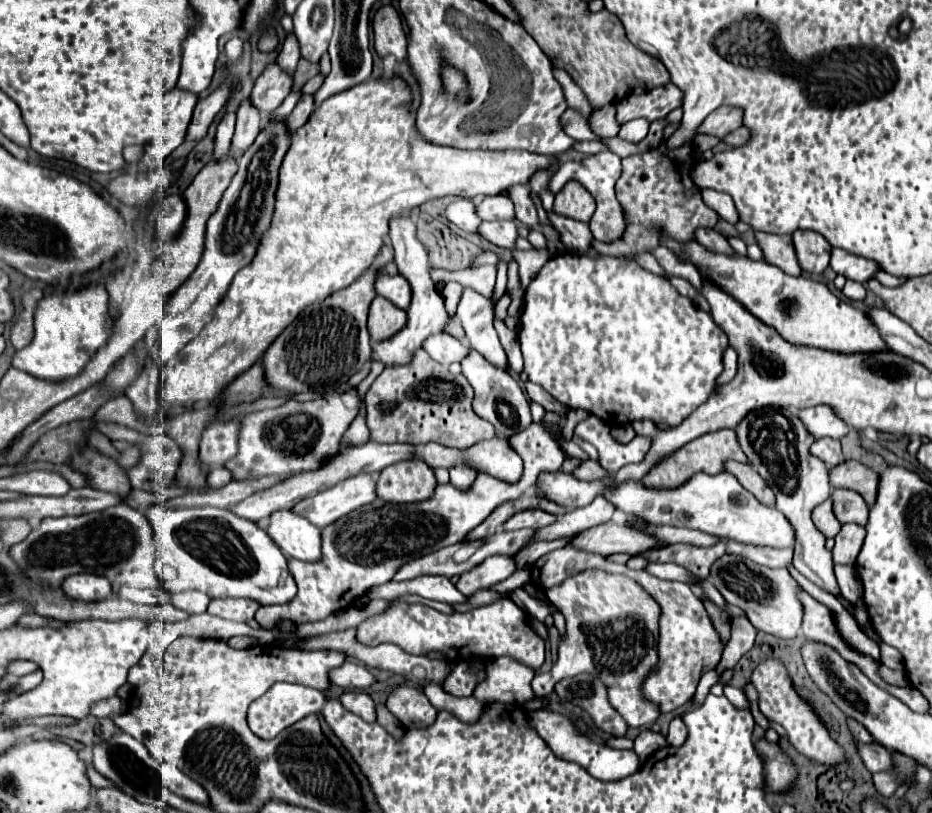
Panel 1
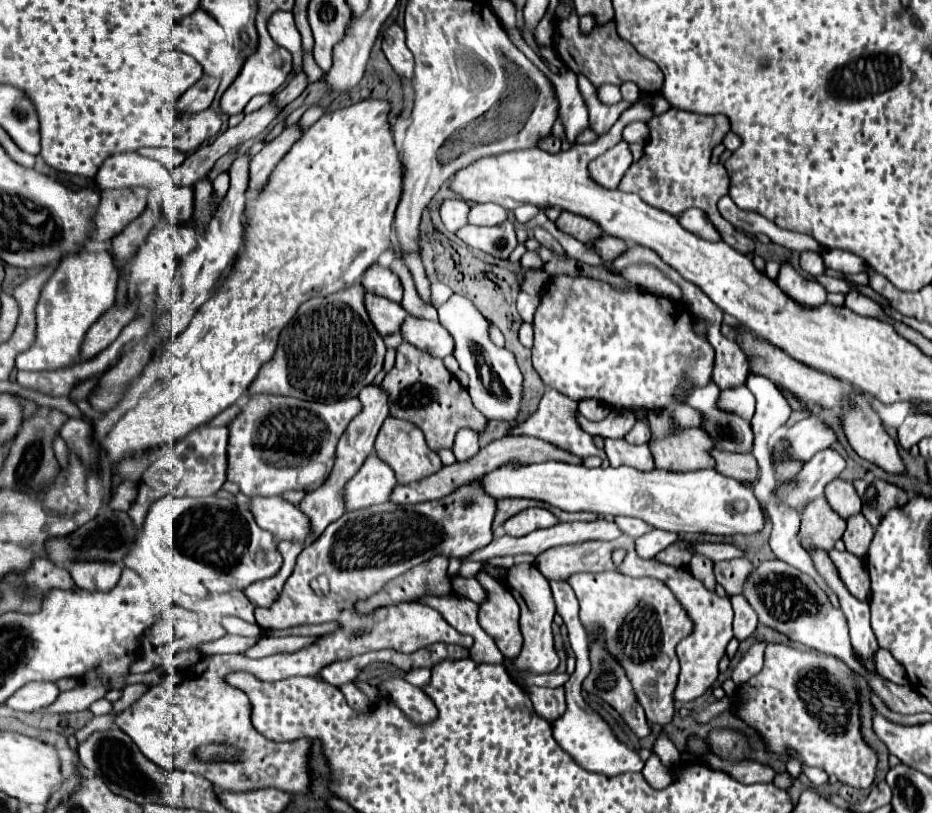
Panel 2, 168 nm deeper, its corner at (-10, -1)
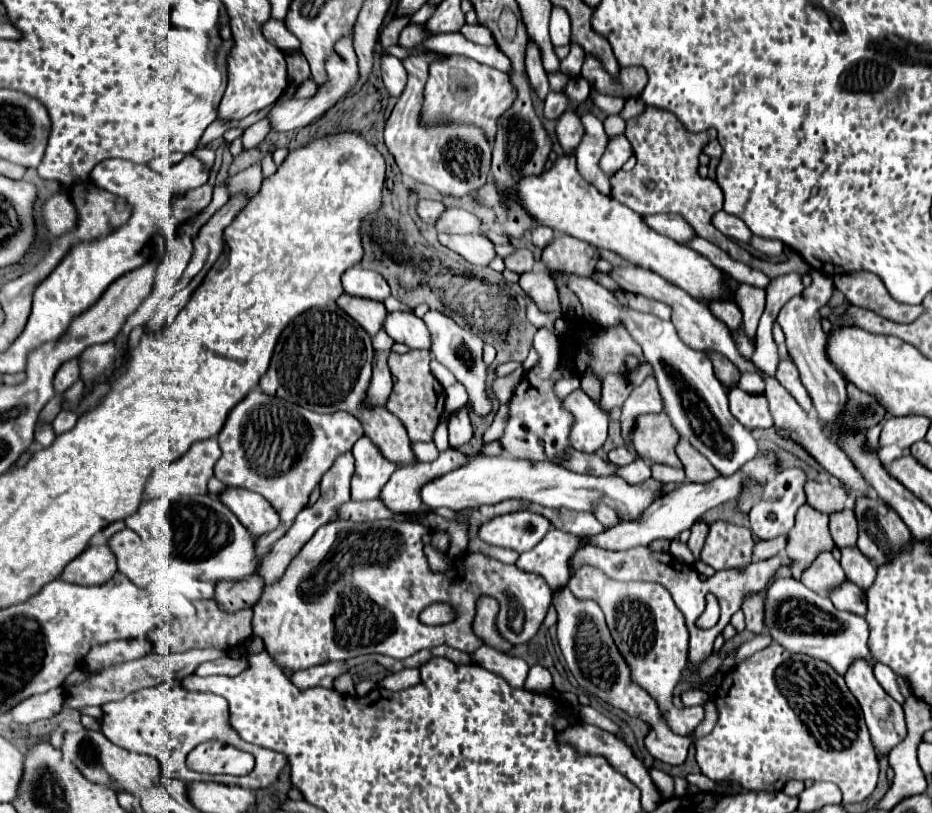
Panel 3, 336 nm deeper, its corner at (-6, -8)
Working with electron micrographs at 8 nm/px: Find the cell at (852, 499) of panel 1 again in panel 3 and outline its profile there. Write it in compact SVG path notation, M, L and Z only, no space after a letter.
M810 480L808 488L804 488L808 492L808 504L812 508L816 508L818 512L824 514L834 514L834 512L842 512L846 508L846 490L840 488L838 484L832 482L818 482L818 480Z

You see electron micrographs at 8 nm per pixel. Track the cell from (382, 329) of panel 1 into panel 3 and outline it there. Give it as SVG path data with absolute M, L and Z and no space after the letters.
M344 294L336 300L336 304L344 308L344 312L348 312L348 316L352 316L370 336L376 336L384 328L384 318L388 316L388 310L382 302Z

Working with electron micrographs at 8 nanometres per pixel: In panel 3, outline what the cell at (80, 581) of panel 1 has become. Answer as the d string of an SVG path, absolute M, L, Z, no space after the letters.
M88 546L60 574L64 582L80 586L100 586L116 574L116 558L108 546Z

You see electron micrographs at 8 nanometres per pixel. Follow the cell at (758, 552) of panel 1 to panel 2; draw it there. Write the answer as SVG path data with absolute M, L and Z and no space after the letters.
M620 515L620 517L614 517L614 521L616 521L616 525L626 533L626 535L630 535L630 537L640 537L640 535L644 535L644 533L648 533L648 531L652 531L652 527L648 527L644 521L640 521L640 519L634 519L634 517L624 517L624 515Z

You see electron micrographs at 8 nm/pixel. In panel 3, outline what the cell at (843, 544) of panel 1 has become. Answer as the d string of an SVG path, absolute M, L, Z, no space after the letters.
M850 504L844 512L836 512L830 516L830 532L832 532L832 538L838 548L856 546L858 522L856 522L856 516L854 516L854 510Z

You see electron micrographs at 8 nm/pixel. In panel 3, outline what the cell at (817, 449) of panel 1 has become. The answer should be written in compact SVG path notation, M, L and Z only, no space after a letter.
M788 468L780 474L776 474L764 486L764 492L762 492L760 500L750 510L750 528L760 540L770 540L770 538L788 534L788 530L794 524L796 510L806 502L806 492L804 492L806 482L808 482L808 476L802 468Z

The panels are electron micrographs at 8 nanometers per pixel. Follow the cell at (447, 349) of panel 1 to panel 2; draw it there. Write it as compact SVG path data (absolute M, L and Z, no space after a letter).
M408 315L404 319L404 327L400 327L404 341L408 341L410 345L430 353L432 357L446 357L452 355L454 351L454 341L450 337L450 333L436 321L428 321L428 319L418 319Z

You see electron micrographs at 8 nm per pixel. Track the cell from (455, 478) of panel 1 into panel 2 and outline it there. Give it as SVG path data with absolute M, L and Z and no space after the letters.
M460 429L460 433L456 433L456 441L452 445L452 451L456 455L458 461L466 461L468 457L478 453L478 435L472 433L472 429Z

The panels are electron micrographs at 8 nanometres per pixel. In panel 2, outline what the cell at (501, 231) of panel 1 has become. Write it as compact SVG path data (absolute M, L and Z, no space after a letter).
M510 221L492 227L464 225L464 229L458 229L456 235L472 249L480 249L500 259L506 259L512 253L512 249L518 245L514 225Z

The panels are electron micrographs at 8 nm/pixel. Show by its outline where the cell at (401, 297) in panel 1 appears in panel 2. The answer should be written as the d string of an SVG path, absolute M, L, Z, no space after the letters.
M378 263L372 265L372 269L368 269L368 273L364 273L364 277L362 277L360 283L370 293L376 293L376 295L386 297L386 299L396 301L396 303L402 301L402 285L400 285L400 279L388 267L382 267Z

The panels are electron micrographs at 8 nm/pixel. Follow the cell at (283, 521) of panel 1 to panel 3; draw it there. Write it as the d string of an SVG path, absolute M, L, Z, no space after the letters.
M228 488L224 494L220 494L220 500L240 518L240 522L254 536L266 536L282 524L280 514L260 494L242 488Z

